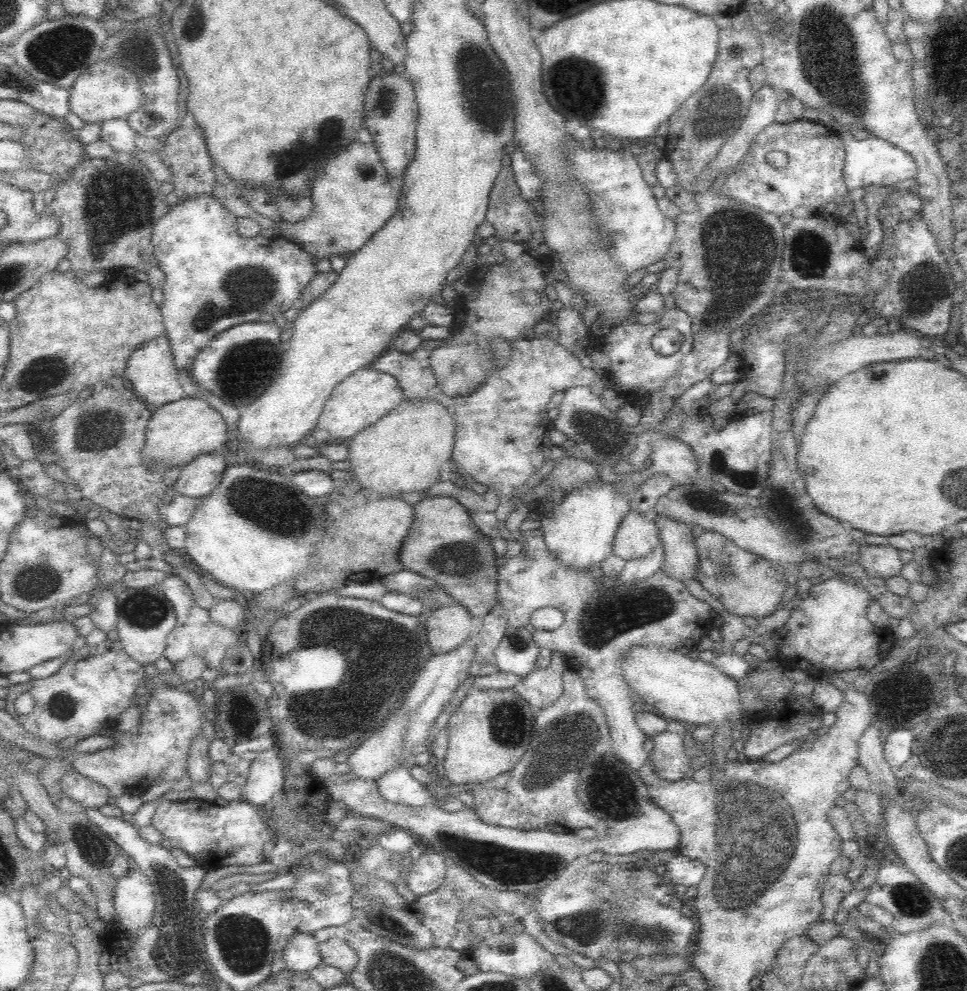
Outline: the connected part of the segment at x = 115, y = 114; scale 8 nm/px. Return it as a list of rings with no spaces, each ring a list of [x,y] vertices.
[[[102,60],[89,66],[81,76],[76,78],[72,88],[69,89],[69,94],[70,111],[80,117],[84,123],[100,122],[102,124],[116,118],[128,118],[144,102],[138,78],[132,72],[126,72],[120,65]]]

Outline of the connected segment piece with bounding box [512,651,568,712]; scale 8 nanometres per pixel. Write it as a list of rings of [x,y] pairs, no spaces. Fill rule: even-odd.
[[[556,651],[551,654],[552,662],[547,668],[535,668],[512,690],[521,696],[532,708],[544,708],[555,701],[563,691],[564,670],[567,670],[567,657]]]

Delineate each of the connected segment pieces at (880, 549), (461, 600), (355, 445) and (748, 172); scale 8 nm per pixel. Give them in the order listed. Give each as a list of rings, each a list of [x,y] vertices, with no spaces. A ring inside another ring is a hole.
[[[889,544],[862,546],[860,563],[870,577],[884,580],[900,575],[905,565],[898,555],[898,550]]]
[[[426,496],[413,504],[410,530],[400,545],[400,563],[405,570],[436,581],[455,603],[466,608],[472,622],[480,624],[499,603],[497,570],[490,537],[481,534],[472,523],[469,511],[455,498]]]
[[[432,397],[402,400],[372,426],[350,439],[348,459],[354,477],[362,486],[376,494],[394,497],[423,491],[440,481],[441,466],[450,463],[455,443],[454,415],[440,401]]]
[[[798,118],[790,122],[772,122],[758,133],[750,143],[746,155],[748,166],[744,172],[734,172],[726,178],[721,190],[739,202],[758,207],[778,216],[791,213],[794,208],[806,204],[814,208],[832,207],[844,198],[847,191],[844,181],[845,146],[838,131],[812,122],[808,118]],[[772,150],[785,152],[788,163],[782,168],[774,168],[766,156]]]

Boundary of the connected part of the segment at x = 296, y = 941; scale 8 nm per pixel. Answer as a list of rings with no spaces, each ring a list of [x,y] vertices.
[[[296,933],[289,937],[282,959],[286,969],[296,972],[314,970],[322,962],[318,941],[312,933]]]

